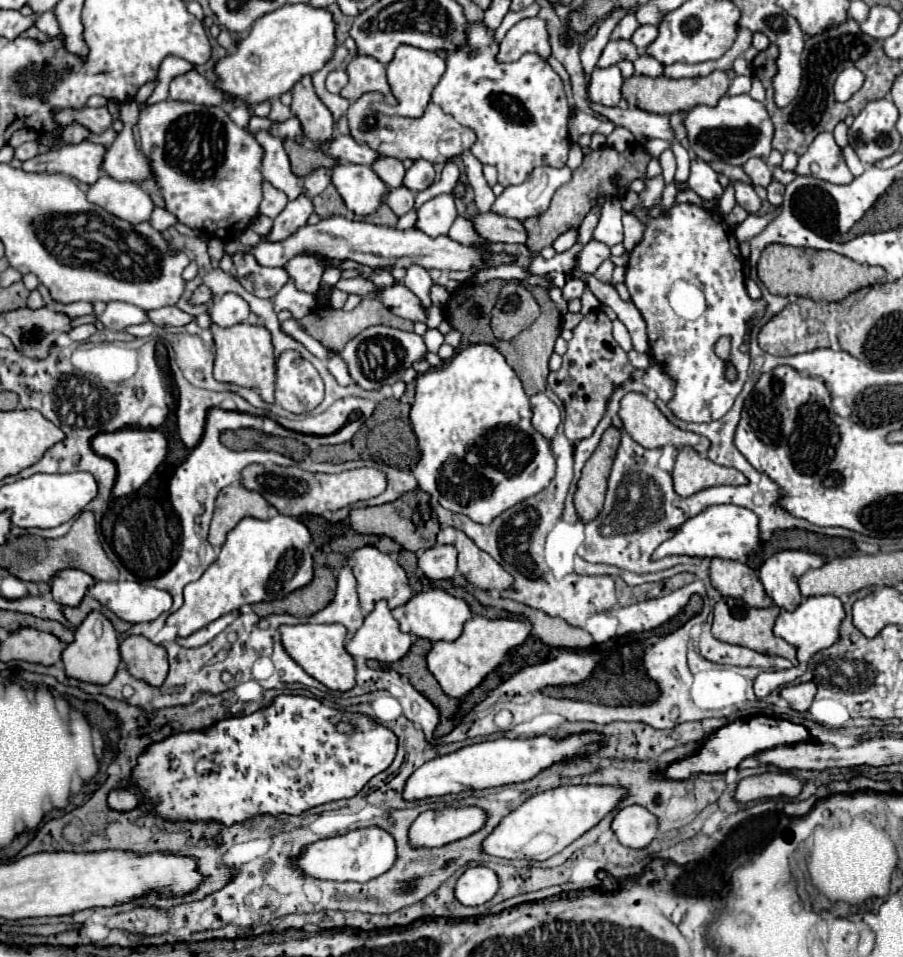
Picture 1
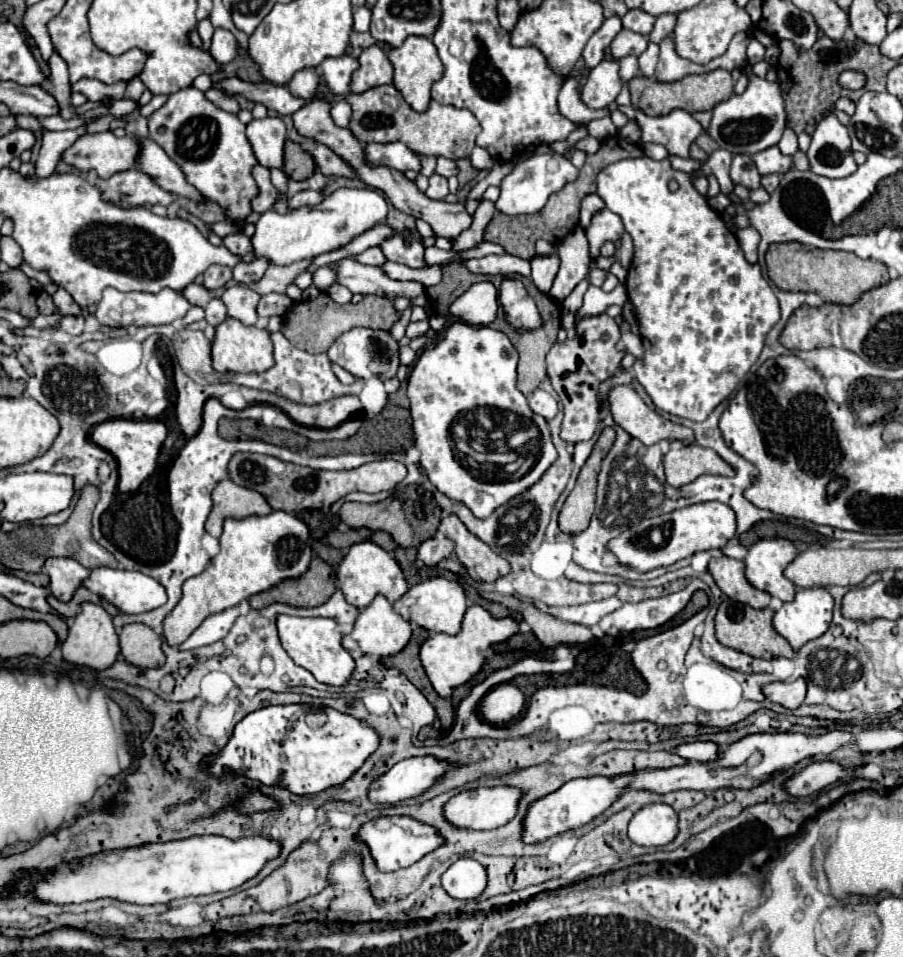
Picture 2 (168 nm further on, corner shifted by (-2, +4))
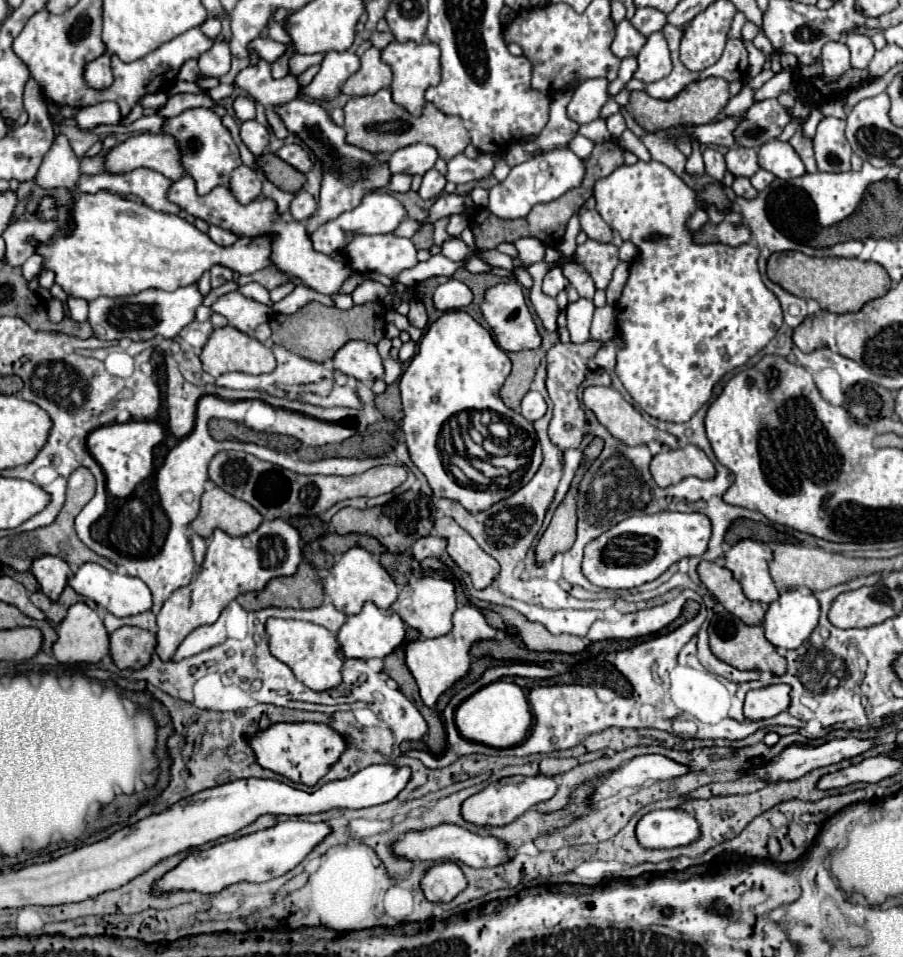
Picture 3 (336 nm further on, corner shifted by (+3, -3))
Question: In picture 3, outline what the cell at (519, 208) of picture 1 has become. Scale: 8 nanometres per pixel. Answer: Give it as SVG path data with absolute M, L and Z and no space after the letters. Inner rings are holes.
M569 147L553 149L549 153L537 155L533 159L527 159L525 163L519 163L511 169L505 181L497 183L495 187L489 189L489 205L487 209L501 217L501 219L519 219L527 217L527 213L539 205L539 203L549 203L561 197L565 191L579 187L585 177L585 159L577 157Z

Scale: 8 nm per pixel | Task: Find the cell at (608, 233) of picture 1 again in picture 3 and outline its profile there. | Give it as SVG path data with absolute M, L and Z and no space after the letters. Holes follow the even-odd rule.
M585 209L581 213L581 229L585 231L585 235L589 239L595 239L601 243L609 243L613 239L611 227L603 221L599 211L595 211L595 209Z

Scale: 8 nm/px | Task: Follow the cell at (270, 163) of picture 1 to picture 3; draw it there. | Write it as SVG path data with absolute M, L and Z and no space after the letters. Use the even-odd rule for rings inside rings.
M245 121L241 123L241 139L249 147L249 151L259 157L269 145L269 131L257 121Z

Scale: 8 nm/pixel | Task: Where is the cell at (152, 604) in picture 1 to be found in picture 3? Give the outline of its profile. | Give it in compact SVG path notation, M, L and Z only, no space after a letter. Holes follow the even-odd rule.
M83 563L75 571L75 575L69 579L69 585L79 595L89 597L91 601L95 601L99 607L103 607L105 611L113 613L115 617L129 617L129 615L137 615L137 613L143 613L143 611L151 609L151 591L141 579L119 575L119 573L111 573L109 569L105 569L99 563Z

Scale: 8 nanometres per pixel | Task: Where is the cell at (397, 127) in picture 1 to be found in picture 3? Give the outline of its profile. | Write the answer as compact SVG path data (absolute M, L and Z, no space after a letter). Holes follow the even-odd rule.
M381 89L375 95L369 97L351 97L345 111L345 131L347 131L347 143L361 147L371 153L395 153L397 149L403 149L413 143L427 143L433 145L439 151L439 157L451 159L469 145L469 133L459 117L451 117L441 113L433 103L427 103L421 117L413 117L407 109L393 103L391 91Z

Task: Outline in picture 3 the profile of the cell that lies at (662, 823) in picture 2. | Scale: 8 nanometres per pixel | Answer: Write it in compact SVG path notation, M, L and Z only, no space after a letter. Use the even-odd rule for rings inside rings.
M683 809L651 811L637 823L637 839L647 849L675 849L699 837L699 821Z

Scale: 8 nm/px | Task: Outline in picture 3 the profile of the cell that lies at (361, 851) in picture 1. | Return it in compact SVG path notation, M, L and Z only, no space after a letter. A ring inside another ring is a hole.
M437 825L433 829L425 829L425 831L411 831L405 833L405 837L401 837L395 843L395 853L399 857L407 857L407 859L421 859L421 861L437 861L437 859L451 859L451 861L461 861L469 867L497 867L503 863L509 863L513 853L511 849L493 835L479 835L479 833L471 833L459 825Z

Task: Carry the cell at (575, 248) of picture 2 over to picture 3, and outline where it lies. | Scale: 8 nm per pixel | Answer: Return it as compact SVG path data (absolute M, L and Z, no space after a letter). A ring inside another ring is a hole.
M561 267L551 269L551 271L545 275L545 279L543 279L543 293L549 295L549 297L557 297L557 293L559 293L561 289L565 289L565 287L567 287L567 279L563 277Z

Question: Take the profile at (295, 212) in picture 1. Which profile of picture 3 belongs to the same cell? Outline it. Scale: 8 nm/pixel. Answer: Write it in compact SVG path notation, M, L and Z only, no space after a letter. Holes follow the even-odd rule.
M305 189L295 193L295 199L291 201L291 215L293 215L293 219L307 221L315 211L317 211L317 201Z

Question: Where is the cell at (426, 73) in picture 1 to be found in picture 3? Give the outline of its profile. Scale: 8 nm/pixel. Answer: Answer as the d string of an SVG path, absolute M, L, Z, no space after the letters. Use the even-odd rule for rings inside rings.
M391 41L383 51L381 51L381 59L391 67L393 71L393 83L391 83L391 95L393 101L401 107L405 107L411 115L419 117L425 105L425 91L431 85L437 85L441 81L441 67L439 67L439 47L431 41L423 41L423 43L399 43L399 41Z

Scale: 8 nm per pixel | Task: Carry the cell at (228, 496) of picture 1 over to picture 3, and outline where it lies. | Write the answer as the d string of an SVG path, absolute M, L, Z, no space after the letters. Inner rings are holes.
M213 487L201 495L201 509L189 527L205 539L213 535L215 527L223 529L231 537L241 537L255 531L261 521L263 517L251 509L251 505L219 487Z

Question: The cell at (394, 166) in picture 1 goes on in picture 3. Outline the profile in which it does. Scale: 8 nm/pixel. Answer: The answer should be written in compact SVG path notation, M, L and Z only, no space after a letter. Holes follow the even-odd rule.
M407 173L393 175L391 183L389 183L389 189L395 191L395 193L407 193L411 189L411 175L407 175Z

